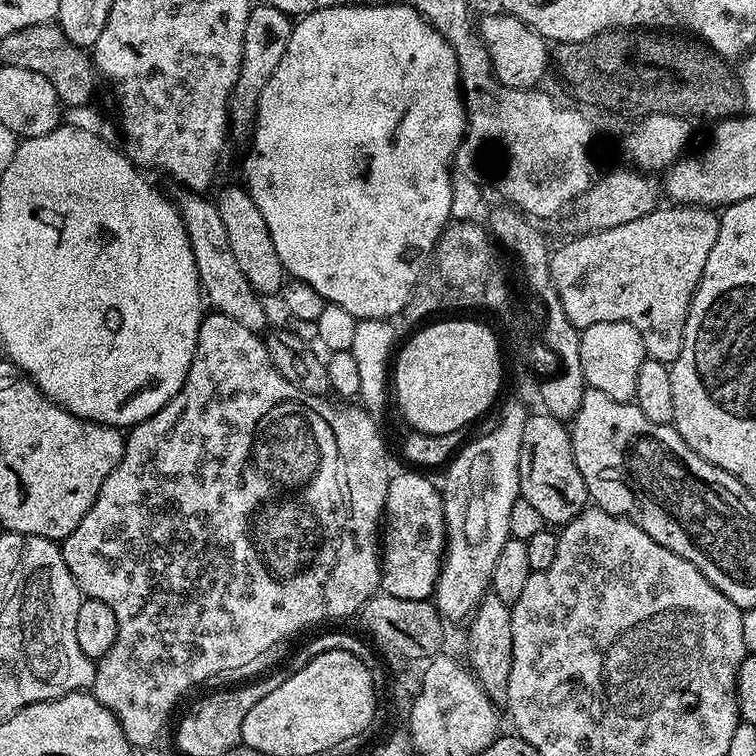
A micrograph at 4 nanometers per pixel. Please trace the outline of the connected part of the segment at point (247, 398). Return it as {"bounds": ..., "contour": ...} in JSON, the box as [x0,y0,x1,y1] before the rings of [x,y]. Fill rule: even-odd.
{"bounds":[60,311,390,750],"contour":[[[213,311],[213,312],[212,312],[212,313],[211,313],[211,314],[208,314],[208,315],[205,315],[205,317],[204,317],[204,319],[203,319],[203,320],[201,320],[201,321],[200,321],[200,330],[199,330],[199,332],[198,332],[198,346],[197,346],[197,347],[196,347],[196,350],[195,350],[195,352],[194,352],[194,362],[190,362],[190,370],[189,370],[189,371],[188,371],[188,373],[187,373],[187,374],[186,374],[186,382],[185,382],[185,383],[184,383],[184,385],[183,385],[183,386],[182,386],[182,390],[181,390],[181,391],[180,391],[180,392],[179,392],[179,393],[178,393],[178,394],[174,394],[174,398],[170,398],[170,402],[166,402],[166,406],[162,406],[162,410],[158,410],[158,414],[154,414],[154,415],[153,415],[153,416],[151,416],[151,417],[150,417],[150,418],[146,418],[146,419],[145,419],[145,420],[143,420],[143,421],[142,421],[142,423],[141,423],[141,424],[136,424],[136,425],[134,425],[134,427],[132,427],[132,429],[131,429],[131,430],[130,430],[130,431],[129,431],[129,432],[128,432],[128,433],[127,433],[127,436],[126,436],[126,439],[125,439],[125,442],[124,442],[124,453],[123,453],[123,454],[122,454],[122,462],[118,462],[118,466],[114,466],[114,470],[110,470],[110,474],[109,474],[109,475],[108,475],[108,477],[107,477],[107,478],[106,478],[106,482],[102,482],[102,490],[98,490],[98,498],[94,498],[94,506],[90,506],[90,510],[86,510],[86,518],[82,518],[82,522],[78,522],[78,526],[74,526],[74,530],[73,530],[73,531],[72,531],[72,533],[71,533],[71,534],[69,534],[69,535],[68,535],[68,536],[67,536],[67,538],[66,538],[66,539],[65,539],[65,540],[64,540],[64,541],[62,541],[62,543],[61,543],[61,544],[60,544],[60,553],[61,553],[61,554],[62,554],[62,558],[63,558],[63,559],[64,559],[64,561],[65,561],[65,562],[66,562],[66,566],[67,566],[67,567],[68,567],[68,569],[69,569],[69,570],[70,570],[70,574],[71,574],[71,575],[72,575],[72,577],[73,577],[73,578],[74,578],[74,582],[75,582],[75,583],[76,583],[76,584],[77,584],[77,585],[78,585],[78,586],[79,586],[79,588],[80,588],[80,590],[81,590],[81,593],[83,593],[83,595],[84,595],[84,596],[85,596],[85,597],[87,597],[87,599],[90,599],[90,600],[101,600],[101,601],[102,601],[102,602],[106,602],[106,603],[107,603],[107,604],[108,604],[108,605],[109,605],[109,606],[110,606],[110,610],[114,610],[114,618],[118,618],[118,638],[114,638],[114,646],[110,646],[110,650],[106,650],[106,654],[105,654],[105,655],[104,655],[104,656],[103,656],[103,658],[101,658],[101,660],[100,660],[100,661],[98,661],[98,663],[97,663],[97,664],[96,664],[96,677],[95,677],[95,678],[94,678],[94,682],[93,682],[93,683],[92,683],[92,686],[91,686],[91,689],[90,689],[90,691],[91,691],[91,693],[92,693],[92,695],[94,695],[94,696],[96,696],[96,697],[97,697],[97,698],[98,698],[98,702],[102,702],[102,706],[106,706],[106,707],[107,707],[107,708],[109,708],[109,710],[111,710],[111,711],[112,711],[112,713],[114,713],[114,714],[115,714],[115,715],[116,715],[116,717],[117,717],[117,718],[118,718],[118,722],[119,722],[119,723],[120,723],[120,725],[121,725],[121,726],[122,726],[122,730],[123,730],[123,731],[124,731],[124,733],[125,733],[125,734],[126,734],[126,738],[127,738],[127,739],[128,739],[128,740],[129,740],[129,741],[130,741],[130,743],[131,743],[131,744],[132,744],[132,747],[133,747],[133,749],[136,749],[136,750],[143,750],[143,749],[145,749],[145,748],[151,748],[151,747],[153,747],[153,745],[155,745],[155,744],[156,744],[156,743],[157,743],[157,742],[156,742],[156,741],[155,741],[155,740],[156,740],[156,739],[158,739],[158,738],[159,738],[159,736],[160,736],[160,731],[162,731],[162,730],[163,730],[163,728],[164,728],[164,723],[166,723],[166,722],[167,722],[167,720],[168,720],[168,715],[170,715],[170,714],[171,714],[171,712],[172,712],[172,707],[174,707],[174,706],[175,706],[175,704],[176,704],[176,703],[178,703],[178,702],[179,702],[179,700],[180,700],[180,699],[182,699],[182,698],[183,698],[183,696],[184,696],[184,695],[186,695],[186,694],[187,694],[187,692],[188,692],[188,691],[190,691],[190,690],[191,690],[191,688],[196,688],[196,687],[198,687],[198,686],[199,686],[199,684],[204,684],[204,683],[206,683],[206,682],[207,682],[207,680],[212,680],[212,679],[214,679],[214,678],[215,678],[215,676],[220,676],[220,675],[222,675],[222,674],[223,674],[223,672],[232,672],[232,671],[234,671],[234,670],[235,670],[235,668],[244,668],[244,667],[246,667],[246,666],[247,666],[247,664],[252,664],[252,663],[254,663],[254,662],[255,662],[255,660],[256,660],[256,659],[258,659],[258,658],[259,658],[259,656],[264,656],[264,655],[266,655],[266,654],[267,654],[267,652],[268,652],[268,651],[270,651],[270,650],[271,650],[271,648],[272,648],[272,647],[274,647],[274,646],[275,646],[275,644],[280,644],[280,643],[282,643],[282,642],[283,642],[283,640],[288,640],[288,639],[290,639],[290,638],[291,638],[291,636],[292,636],[292,635],[294,635],[294,634],[295,634],[295,632],[300,632],[300,631],[302,631],[302,630],[303,630],[303,628],[308,628],[308,627],[310,627],[310,626],[311,626],[311,624],[320,624],[320,623],[322,623],[322,622],[323,622],[323,620],[340,620],[340,619],[342,619],[342,618],[343,618],[343,616],[353,616],[353,617],[355,617],[355,616],[356,616],[356,615],[357,615],[357,613],[359,613],[359,611],[360,611],[360,609],[361,609],[361,608],[363,608],[363,607],[364,607],[364,604],[365,604],[365,603],[366,603],[366,601],[367,601],[367,600],[369,600],[369,598],[371,598],[371,597],[372,597],[372,596],[375,596],[375,595],[377,595],[377,593],[379,593],[379,592],[380,592],[380,591],[381,591],[381,583],[380,583],[380,576],[381,576],[381,549],[382,549],[382,536],[381,536],[381,534],[373,534],[373,535],[372,535],[372,542],[370,542],[370,548],[368,548],[368,550],[370,550],[370,554],[368,554],[368,556],[366,556],[366,554],[364,554],[364,558],[358,558],[358,556],[356,556],[356,554],[354,554],[354,552],[352,552],[352,546],[350,546],[350,548],[348,548],[348,546],[340,546],[340,548],[338,548],[338,550],[340,550],[340,552],[338,552],[338,556],[340,556],[340,558],[334,558],[334,550],[336,550],[336,544],[332,544],[332,540],[336,540],[336,536],[338,536],[338,538],[340,538],[340,534],[344,534],[344,532],[340,532],[340,530],[344,530],[344,526],[346,526],[346,530],[358,530],[358,528],[356,528],[356,526],[358,526],[358,524],[356,524],[356,512],[366,512],[366,516],[370,516],[370,518],[374,518],[374,514],[378,514],[378,508],[384,508],[384,505],[385,505],[385,504],[386,504],[386,502],[387,502],[387,486],[388,486],[388,479],[389,479],[389,477],[390,477],[390,470],[388,470],[388,448],[387,448],[387,446],[386,446],[386,445],[384,445],[384,440],[383,440],[383,438],[382,438],[382,437],[380,437],[380,432],[379,432],[379,430],[378,430],[378,429],[376,429],[376,420],[377,420],[377,417],[376,417],[376,416],[375,416],[375,415],[373,415],[373,413],[371,413],[371,412],[367,412],[367,410],[366,410],[366,409],[364,409],[364,408],[363,408],[363,406],[357,406],[357,405],[356,405],[356,404],[355,404],[355,403],[352,403],[352,402],[348,402],[348,403],[345,403],[345,404],[344,404],[344,409],[342,409],[342,411],[340,411],[340,412],[336,412],[336,418],[338,418],[338,416],[346,416],[346,418],[348,418],[348,430],[352,430],[352,444],[358,444],[358,452],[360,452],[360,448],[366,448],[366,450],[364,450],[364,454],[360,454],[360,456],[362,456],[362,458],[360,458],[360,456],[358,456],[358,460],[364,460],[364,470],[356,470],[356,466],[354,466],[354,464],[352,464],[352,466],[350,466],[350,460],[348,460],[348,462],[338,462],[338,466],[336,466],[336,468],[338,468],[338,470],[334,470],[334,472],[336,472],[336,474],[334,474],[334,472],[330,472],[330,470],[328,470],[328,464],[330,464],[330,462],[318,462],[318,458],[320,458],[320,456],[318,456],[318,440],[320,440],[320,438],[322,438],[322,436],[320,436],[320,434],[322,434],[322,416],[326,416],[326,418],[332,418],[332,420],[334,420],[334,412],[332,412],[332,402],[331,402],[331,401],[330,401],[330,400],[329,400],[329,399],[326,399],[326,398],[325,398],[325,397],[323,397],[323,396],[315,396],[315,395],[314,395],[314,394],[310,394],[310,393],[309,393],[309,392],[307,392],[307,391],[306,391],[306,390],[302,390],[302,389],[301,389],[301,388],[299,388],[299,387],[298,387],[298,386],[294,386],[294,382],[286,382],[286,378],[282,378],[282,374],[281,374],[281,373],[280,373],[280,372],[279,372],[279,371],[278,371],[278,370],[277,370],[277,368],[276,368],[276,367],[275,367],[275,366],[274,366],[274,362],[273,362],[273,361],[272,361],[272,359],[271,359],[271,358],[270,358],[270,354],[269,354],[269,353],[268,353],[268,345],[267,345],[267,343],[265,343],[265,341],[264,341],[264,340],[263,340],[263,339],[261,339],[261,337],[260,337],[260,336],[259,336],[259,335],[257,335],[257,333],[255,333],[255,332],[251,332],[251,331],[250,331],[250,330],[246,330],[246,326],[241,326],[241,325],[240,325],[240,323],[238,323],[238,322],[234,322],[234,318],[226,318],[226,314],[222,314],[222,313],[221,313],[221,312],[218,312],[218,311]],[[314,482],[316,482],[316,486],[314,486],[314,492],[318,492],[318,490],[322,490],[322,488],[318,488],[318,482],[324,482],[324,492],[322,492],[322,496],[324,496],[324,500],[322,500],[322,506],[320,506],[320,494],[314,494],[314,492],[310,492],[310,490],[312,490],[312,484],[314,484]],[[312,494],[314,494],[314,496],[316,496],[316,498],[318,498],[318,500],[316,500],[316,506],[312,506],[312,504],[310,504],[310,498],[312,498]]]}

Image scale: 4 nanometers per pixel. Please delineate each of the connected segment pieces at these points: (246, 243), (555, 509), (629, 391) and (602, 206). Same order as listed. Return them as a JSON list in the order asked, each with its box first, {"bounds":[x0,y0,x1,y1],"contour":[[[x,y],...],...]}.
[{"bounds":[214,184,286,298],"contour":[[[228,184],[217,196],[214,203],[222,223],[226,226],[226,235],[230,238],[230,250],[242,274],[246,274],[246,282],[250,282],[256,295],[261,298],[274,297],[286,283],[286,273],[278,258],[278,250],[274,250],[274,238],[270,238],[270,226],[266,226],[266,218],[262,218],[262,210],[254,206],[254,198],[247,187]]]},{"bounds":[518,410,589,526],"contour":[[[543,410],[537,412],[537,416],[529,415],[526,430],[522,430],[522,454],[518,454],[520,494],[542,514],[545,525],[563,526],[589,507],[586,482],[578,470],[578,462],[574,462],[569,425]]]},{"bounds":[580,322,646,402],"contour":[[[598,322],[581,331],[580,361],[584,383],[588,388],[602,390],[606,398],[614,398],[618,402],[635,401],[638,370],[642,370],[644,359],[646,353],[642,338],[638,330],[626,322]]]},{"bounds":[570,168,663,235],"contour":[[[630,168],[630,171],[614,170],[606,175],[603,173],[577,201],[570,224],[574,228],[572,230],[579,235],[613,229],[635,218],[648,216],[659,207],[662,197],[663,183],[657,175],[648,175],[634,168]]]}]

